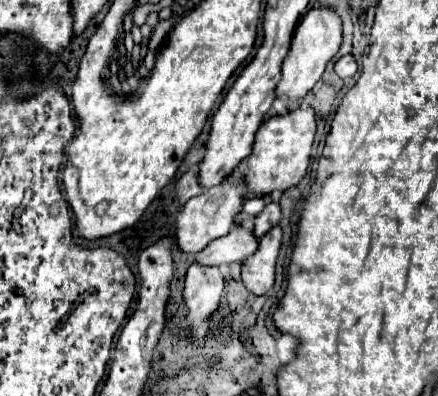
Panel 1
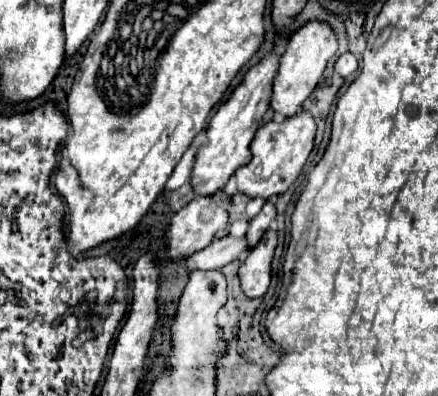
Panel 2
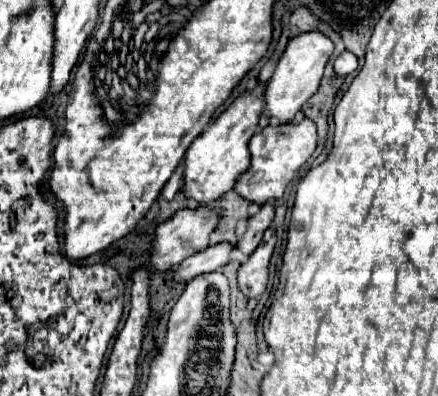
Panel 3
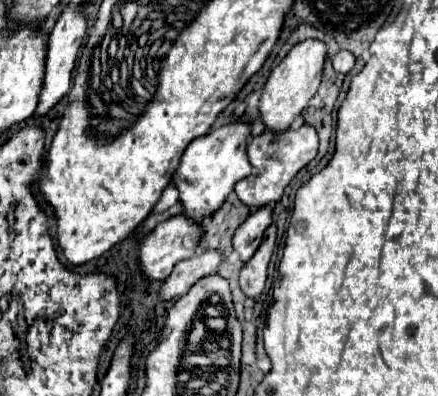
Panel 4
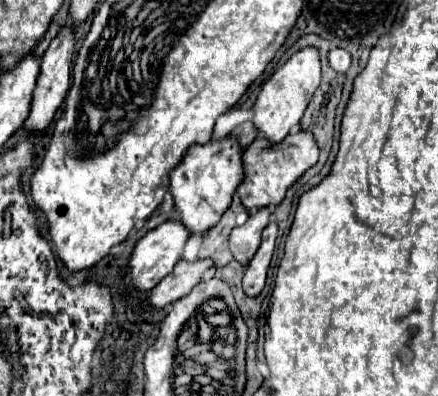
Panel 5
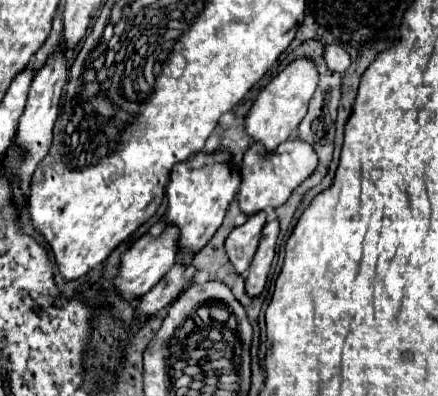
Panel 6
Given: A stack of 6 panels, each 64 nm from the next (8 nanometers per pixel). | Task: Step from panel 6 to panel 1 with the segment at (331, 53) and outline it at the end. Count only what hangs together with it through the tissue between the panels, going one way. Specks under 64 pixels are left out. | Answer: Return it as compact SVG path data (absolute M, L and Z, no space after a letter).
M348 54L348 56L342 56L342 58L340 58L340 60L334 64L334 70L336 70L336 74L338 74L342 80L348 80L348 78L352 78L352 76L356 74L356 70L358 70L354 56L352 56L352 54Z

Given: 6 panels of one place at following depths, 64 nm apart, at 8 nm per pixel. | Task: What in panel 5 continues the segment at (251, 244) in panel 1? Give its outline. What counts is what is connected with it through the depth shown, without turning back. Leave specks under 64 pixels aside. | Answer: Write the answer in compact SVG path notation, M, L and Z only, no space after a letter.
M204 258L204 260L194 260L194 262L188 262L188 260L180 260L172 274L168 274L150 294L150 304L156 306L156 308L162 308L166 304L172 304L176 302L178 298L186 296L190 292L192 286L196 286L202 276L206 272L214 270L214 260L212 258Z

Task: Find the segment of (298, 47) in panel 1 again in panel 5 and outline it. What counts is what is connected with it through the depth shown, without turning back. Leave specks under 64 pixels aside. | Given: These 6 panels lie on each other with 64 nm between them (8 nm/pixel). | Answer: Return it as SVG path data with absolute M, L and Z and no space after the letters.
M306 46L292 54L284 66L280 66L262 86L254 104L254 126L270 142L280 142L300 122L312 94L320 86L320 52L314 46Z

